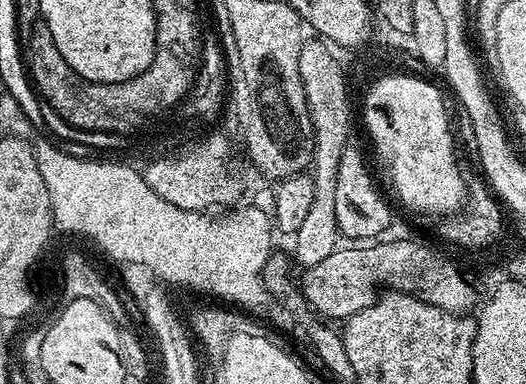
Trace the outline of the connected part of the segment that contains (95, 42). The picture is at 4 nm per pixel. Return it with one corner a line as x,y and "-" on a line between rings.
50,16
46,25
48,30
52,30
52,42
56,42
56,50
64,54
64,62
68,62
68,66
72,66
76,74
92,82
124,82
147,67
155,53
154,16

